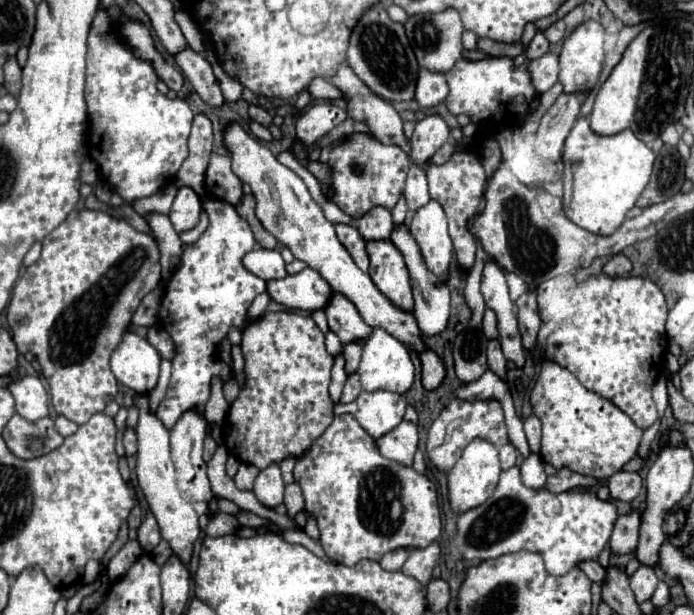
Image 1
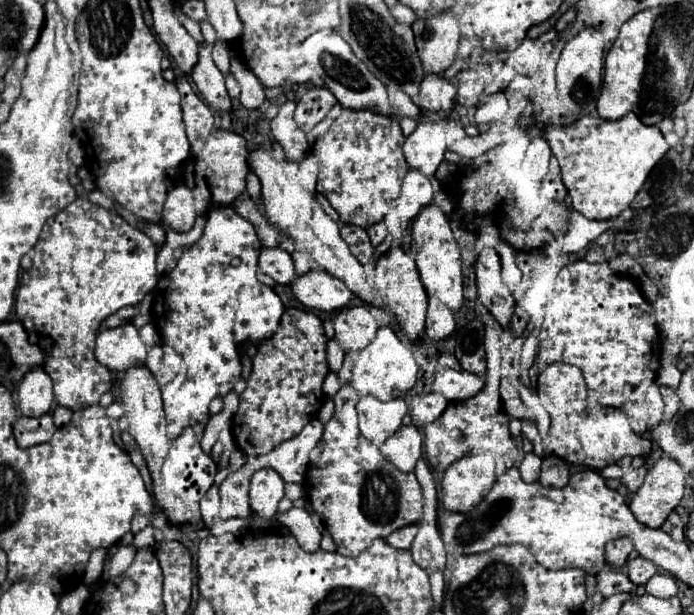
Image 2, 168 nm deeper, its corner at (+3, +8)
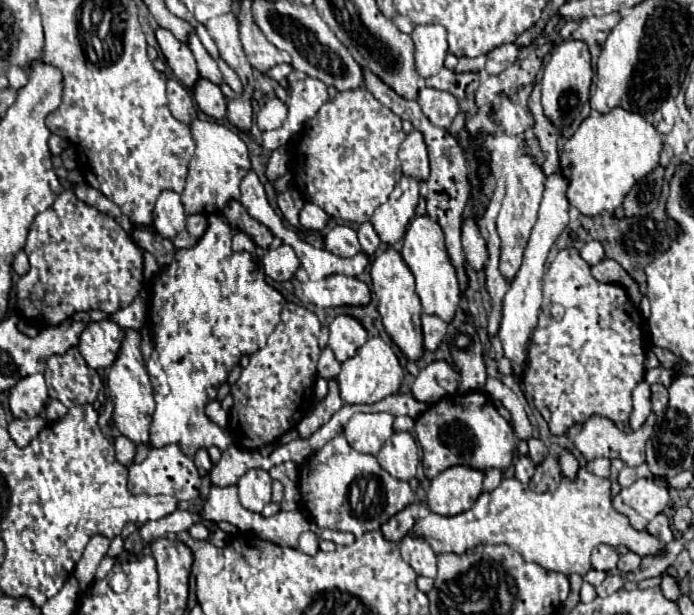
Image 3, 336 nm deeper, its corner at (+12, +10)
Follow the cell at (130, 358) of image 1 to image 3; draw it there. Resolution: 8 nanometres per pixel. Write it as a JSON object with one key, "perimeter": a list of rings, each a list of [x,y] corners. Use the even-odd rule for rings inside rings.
{"perimeter":[[[112,321],[90,323],[80,335],[78,349],[86,359],[88,367],[104,369],[116,361],[120,345],[124,339],[124,329]]]}

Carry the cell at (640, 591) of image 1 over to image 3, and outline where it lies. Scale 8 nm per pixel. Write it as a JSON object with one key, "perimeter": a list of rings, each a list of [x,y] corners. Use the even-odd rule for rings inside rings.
{"perimeter":[[[628,551],[626,555],[620,555],[620,561],[618,561],[618,569],[620,569],[622,573],[632,573],[632,571],[636,571],[638,567],[640,567],[640,557],[638,557],[636,553]]]}

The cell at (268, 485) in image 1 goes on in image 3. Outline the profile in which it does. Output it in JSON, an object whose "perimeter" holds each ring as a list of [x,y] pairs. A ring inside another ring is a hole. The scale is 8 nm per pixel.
{"perimeter":[[[250,469],[238,481],[240,503],[254,513],[262,513],[264,505],[272,501],[272,479],[264,469]]]}

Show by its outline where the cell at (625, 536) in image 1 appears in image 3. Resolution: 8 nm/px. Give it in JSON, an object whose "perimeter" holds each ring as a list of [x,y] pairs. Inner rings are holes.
{"perimeter":[[[598,545],[594,551],[592,551],[592,567],[598,569],[598,571],[612,571],[618,563],[618,553],[614,547],[610,545]]]}

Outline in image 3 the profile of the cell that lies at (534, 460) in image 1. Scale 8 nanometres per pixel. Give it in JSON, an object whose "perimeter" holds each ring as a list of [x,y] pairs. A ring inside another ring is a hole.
{"perimeter":[[[520,455],[516,461],[516,479],[528,483],[532,475],[534,475],[534,461],[528,455]]]}

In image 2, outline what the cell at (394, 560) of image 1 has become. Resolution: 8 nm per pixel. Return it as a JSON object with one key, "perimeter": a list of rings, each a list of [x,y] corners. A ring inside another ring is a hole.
{"perimeter":[[[409,525],[409,527],[401,527],[397,531],[393,531],[393,535],[387,537],[387,543],[391,547],[397,547],[397,549],[409,549],[413,539],[415,539],[415,533],[417,533],[417,527],[415,525]]]}

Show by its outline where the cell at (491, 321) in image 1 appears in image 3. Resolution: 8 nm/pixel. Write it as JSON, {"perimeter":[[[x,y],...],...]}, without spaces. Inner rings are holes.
{"perimeter":[[[470,391],[460,395],[450,409],[450,399],[428,407],[416,419],[416,439],[422,445],[422,463],[428,479],[436,477],[440,471],[452,465],[468,465],[480,471],[490,467],[506,469],[516,453],[518,437],[514,435],[510,423],[500,417],[490,397],[482,391]]]}

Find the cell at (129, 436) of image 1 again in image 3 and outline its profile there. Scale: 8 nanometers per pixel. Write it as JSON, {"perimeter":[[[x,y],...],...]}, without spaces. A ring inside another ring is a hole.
{"perimeter":[[[118,437],[116,439],[116,459],[122,463],[122,465],[130,465],[132,461],[134,461],[134,453],[136,453],[136,445],[130,441],[130,439],[126,439],[126,437]]]}

